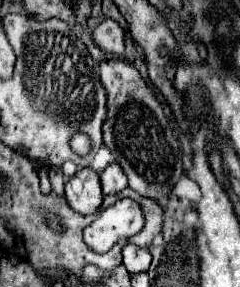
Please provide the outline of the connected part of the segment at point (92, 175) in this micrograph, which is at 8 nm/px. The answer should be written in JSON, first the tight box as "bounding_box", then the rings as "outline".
{"bounding_box":[65,167,101,215],"outline":[[[91,167],[79,169],[65,183],[65,197],[73,211],[81,215],[91,215],[101,207],[101,181]]]}

